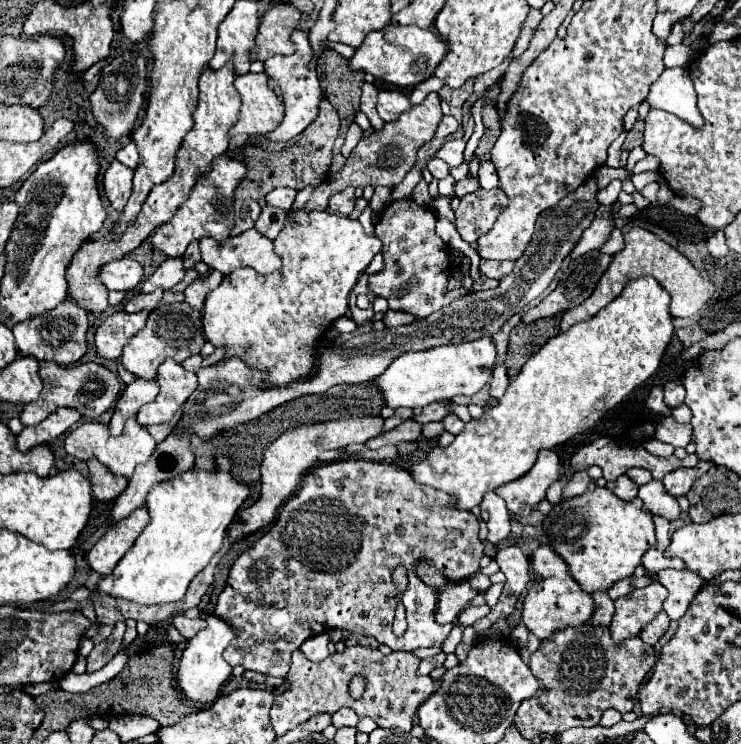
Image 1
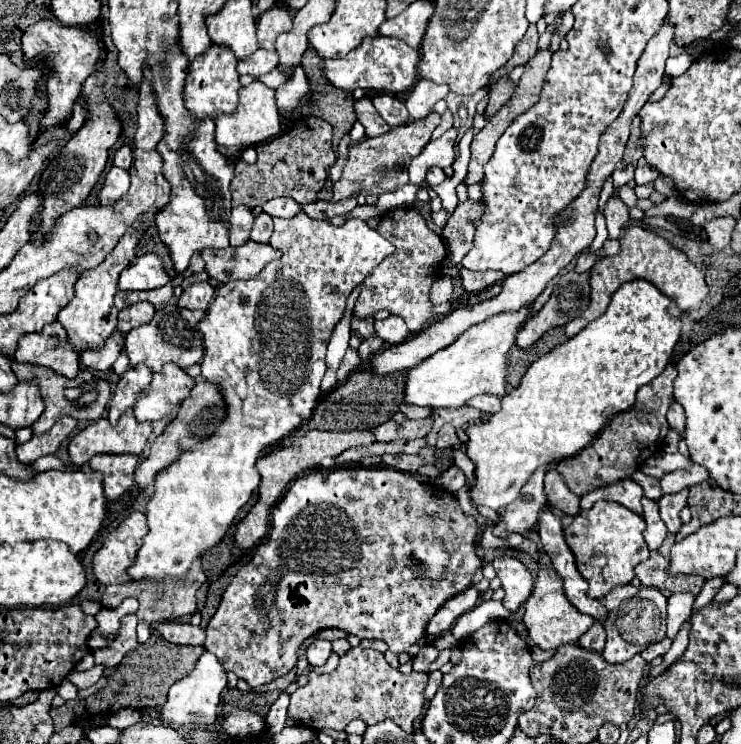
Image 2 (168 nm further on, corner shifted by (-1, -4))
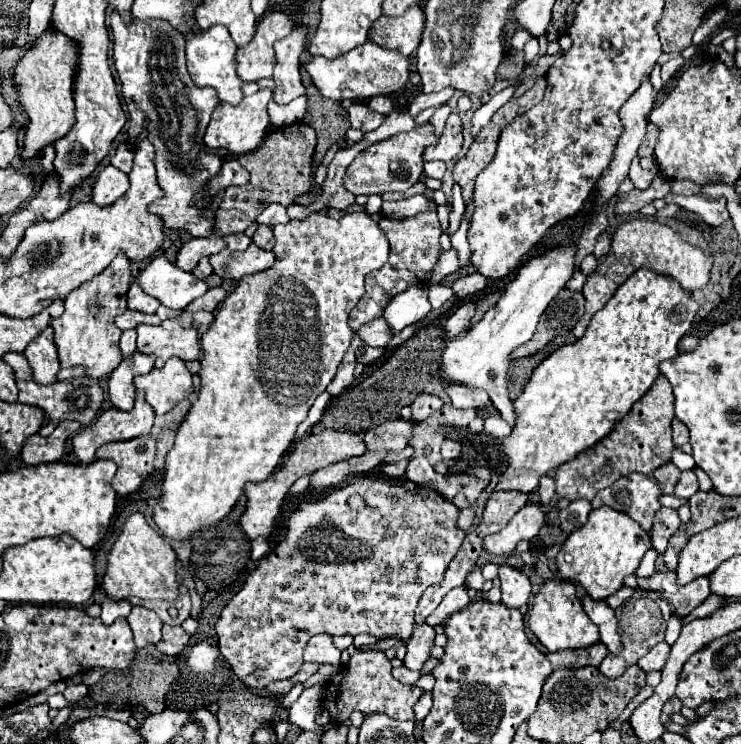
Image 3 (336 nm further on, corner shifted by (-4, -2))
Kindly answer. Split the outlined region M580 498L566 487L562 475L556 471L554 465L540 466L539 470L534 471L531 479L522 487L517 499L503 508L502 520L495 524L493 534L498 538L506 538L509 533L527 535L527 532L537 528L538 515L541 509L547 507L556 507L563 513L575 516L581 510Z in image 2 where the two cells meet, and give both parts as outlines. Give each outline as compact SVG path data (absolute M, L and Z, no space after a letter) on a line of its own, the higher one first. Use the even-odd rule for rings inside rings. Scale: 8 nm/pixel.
M549 466L544 476L545 492L548 507L556 507L561 512L575 516L581 510L580 498L566 487L562 475L556 471L555 466Z
M540 466L522 487L517 499L503 508L502 520L495 524L493 534L506 538L507 534L523 534L537 528L541 509L547 508L544 476L549 466Z

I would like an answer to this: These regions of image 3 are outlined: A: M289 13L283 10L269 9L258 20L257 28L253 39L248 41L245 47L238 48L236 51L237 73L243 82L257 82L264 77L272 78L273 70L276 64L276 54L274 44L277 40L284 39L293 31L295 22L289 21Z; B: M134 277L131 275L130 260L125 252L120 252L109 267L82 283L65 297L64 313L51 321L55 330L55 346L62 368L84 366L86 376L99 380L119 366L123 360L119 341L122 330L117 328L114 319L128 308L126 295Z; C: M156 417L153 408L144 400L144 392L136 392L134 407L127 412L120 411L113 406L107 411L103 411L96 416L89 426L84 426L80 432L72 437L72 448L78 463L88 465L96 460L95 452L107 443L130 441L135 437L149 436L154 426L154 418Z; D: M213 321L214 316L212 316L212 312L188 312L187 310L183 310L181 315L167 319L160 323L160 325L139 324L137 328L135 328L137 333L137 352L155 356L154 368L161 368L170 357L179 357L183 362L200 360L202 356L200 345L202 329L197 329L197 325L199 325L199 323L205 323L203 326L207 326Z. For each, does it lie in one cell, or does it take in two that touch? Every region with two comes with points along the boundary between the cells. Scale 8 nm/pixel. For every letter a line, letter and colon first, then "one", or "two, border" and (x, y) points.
A: one
B: one
C: one
D: one

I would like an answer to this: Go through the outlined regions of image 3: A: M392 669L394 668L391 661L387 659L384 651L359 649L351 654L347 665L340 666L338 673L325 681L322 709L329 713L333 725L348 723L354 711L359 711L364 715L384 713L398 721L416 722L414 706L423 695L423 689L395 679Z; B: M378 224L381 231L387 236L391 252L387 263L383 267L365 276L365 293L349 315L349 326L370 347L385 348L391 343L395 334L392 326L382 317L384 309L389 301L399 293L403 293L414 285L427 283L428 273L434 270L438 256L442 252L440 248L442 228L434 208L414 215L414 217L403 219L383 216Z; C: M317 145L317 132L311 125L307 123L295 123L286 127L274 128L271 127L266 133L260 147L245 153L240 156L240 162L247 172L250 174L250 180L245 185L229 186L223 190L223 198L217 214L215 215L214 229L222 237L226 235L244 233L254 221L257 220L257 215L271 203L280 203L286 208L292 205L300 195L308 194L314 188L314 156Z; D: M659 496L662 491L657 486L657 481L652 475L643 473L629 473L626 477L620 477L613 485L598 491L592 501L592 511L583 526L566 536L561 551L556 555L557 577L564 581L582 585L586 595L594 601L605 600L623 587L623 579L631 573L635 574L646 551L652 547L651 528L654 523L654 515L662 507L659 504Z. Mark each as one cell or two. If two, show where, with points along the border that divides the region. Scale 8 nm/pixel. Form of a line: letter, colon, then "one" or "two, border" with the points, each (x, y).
A: one
B: two, border (381, 316), (368, 320), (355, 331)
C: one
D: two, border (592, 508), (607, 505), (626, 512), (649, 532)

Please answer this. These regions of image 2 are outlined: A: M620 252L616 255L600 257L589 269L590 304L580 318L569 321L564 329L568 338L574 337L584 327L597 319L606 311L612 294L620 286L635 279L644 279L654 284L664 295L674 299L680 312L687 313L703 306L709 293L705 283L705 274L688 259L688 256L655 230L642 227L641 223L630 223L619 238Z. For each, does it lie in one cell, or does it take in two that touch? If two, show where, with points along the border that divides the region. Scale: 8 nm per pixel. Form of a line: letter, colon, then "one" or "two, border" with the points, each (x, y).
A: one

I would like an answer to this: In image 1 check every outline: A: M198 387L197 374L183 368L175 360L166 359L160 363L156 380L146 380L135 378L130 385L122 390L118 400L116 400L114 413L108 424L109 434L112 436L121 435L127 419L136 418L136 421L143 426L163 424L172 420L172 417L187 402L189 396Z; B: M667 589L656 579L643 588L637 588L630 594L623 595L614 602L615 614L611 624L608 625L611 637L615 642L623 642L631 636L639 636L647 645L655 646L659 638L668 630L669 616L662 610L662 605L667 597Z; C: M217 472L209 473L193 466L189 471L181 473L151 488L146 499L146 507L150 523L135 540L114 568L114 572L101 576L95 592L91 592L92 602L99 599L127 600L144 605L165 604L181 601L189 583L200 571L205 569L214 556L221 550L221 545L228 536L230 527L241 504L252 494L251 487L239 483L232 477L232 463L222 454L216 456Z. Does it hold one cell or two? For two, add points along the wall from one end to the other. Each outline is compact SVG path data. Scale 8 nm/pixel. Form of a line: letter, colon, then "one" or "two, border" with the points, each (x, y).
A: two, border (156, 380), (159, 388), (158, 392), (152, 400), (147, 402), (136, 413), (136, 417)
B: two, border (661, 609), (639, 632), (639, 635)
C: one

